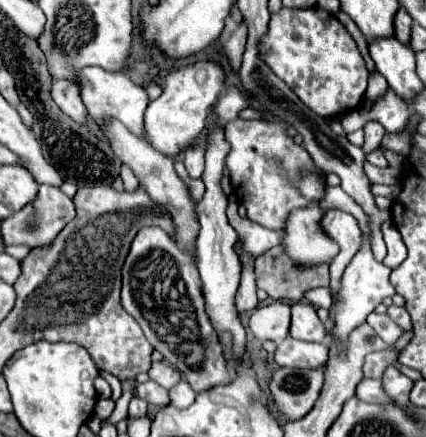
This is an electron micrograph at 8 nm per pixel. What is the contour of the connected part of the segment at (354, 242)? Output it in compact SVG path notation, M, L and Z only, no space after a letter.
M327 211L321 225L327 231L327 235L333 237L341 247L339 255L329 265L331 293L335 293L335 287L339 287L339 279L343 275L343 269L347 267L347 263L353 259L353 255L361 247L361 231L359 231L359 225L355 223L355 219L351 215L347 215L345 211Z

